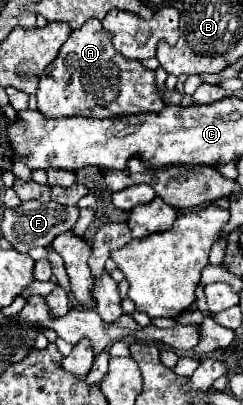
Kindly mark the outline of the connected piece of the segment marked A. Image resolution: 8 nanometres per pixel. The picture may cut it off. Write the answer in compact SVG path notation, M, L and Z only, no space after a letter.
M85 21L81 29L73 31L69 39L63 43L57 59L45 67L39 79L37 89L37 109L43 111L47 117L117 117L117 115L137 115L137 113L159 113L165 103L159 97L155 85L155 71L149 71L139 61L123 57L113 45L111 35L101 27L101 21Z

